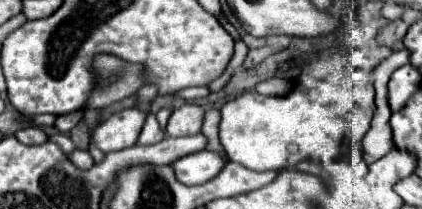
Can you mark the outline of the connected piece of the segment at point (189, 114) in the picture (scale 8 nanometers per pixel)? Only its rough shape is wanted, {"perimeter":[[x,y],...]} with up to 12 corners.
{"perimeter":[[184,103],[174,109],[166,133],[200,133],[204,107]]}

